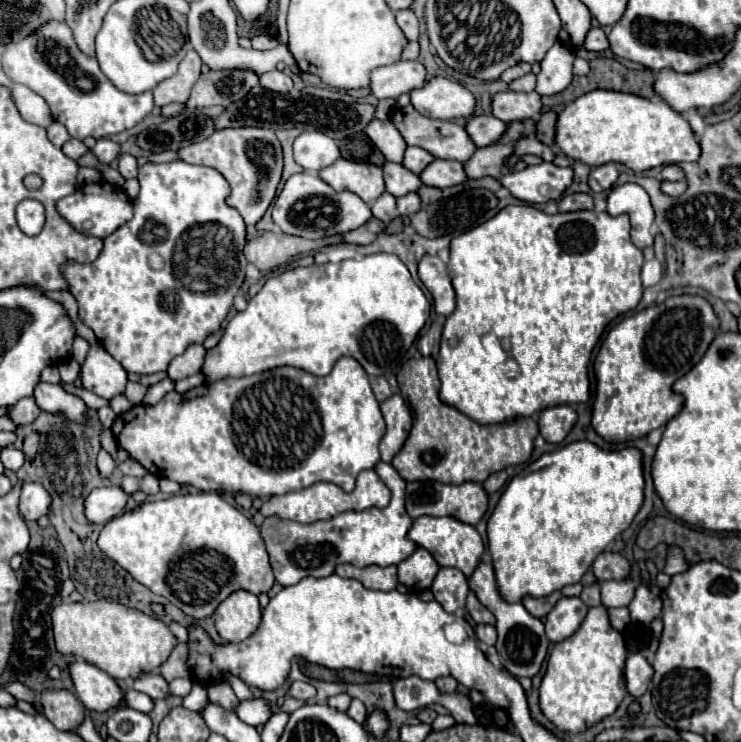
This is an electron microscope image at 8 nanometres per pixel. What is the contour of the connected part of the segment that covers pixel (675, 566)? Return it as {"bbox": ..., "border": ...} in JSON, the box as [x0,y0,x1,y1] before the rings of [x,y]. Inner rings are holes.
{"bbox":[665,546,689,574],"border":[[[673,546],[669,548],[669,554],[667,554],[667,566],[665,566],[665,572],[667,574],[681,574],[689,568],[689,562],[685,560],[685,554],[679,546]]]}

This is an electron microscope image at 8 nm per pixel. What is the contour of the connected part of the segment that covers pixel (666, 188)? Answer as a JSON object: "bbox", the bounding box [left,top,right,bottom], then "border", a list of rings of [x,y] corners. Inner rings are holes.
{"bbox":[661,182,687,196],"border":[[[661,182],[661,192],[667,196],[679,196],[687,188],[687,182]]]}

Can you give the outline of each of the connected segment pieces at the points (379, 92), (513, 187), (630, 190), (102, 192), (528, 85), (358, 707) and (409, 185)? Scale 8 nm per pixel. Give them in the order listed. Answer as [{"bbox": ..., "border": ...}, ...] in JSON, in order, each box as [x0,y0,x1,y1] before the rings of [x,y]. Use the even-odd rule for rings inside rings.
[{"bbox":[371,60,425,100],"border":[[[399,60],[391,66],[375,68],[371,72],[371,94],[377,100],[399,98],[403,92],[411,92],[425,84],[425,68],[421,62]]]},{"bbox":[501,162,573,204],"border":[[[553,162],[539,166],[527,166],[517,172],[509,172],[501,178],[501,184],[519,200],[529,204],[541,204],[559,200],[573,182],[573,168],[561,168]]]},{"bbox":[607,184,655,248],"border":[[[639,184],[615,186],[607,198],[607,212],[611,216],[627,214],[631,220],[631,240],[637,248],[653,246],[651,226],[655,222],[655,212],[649,194]]]},{"bbox":[57,182,133,238],"border":[[[97,182],[97,184],[79,186],[73,194],[61,198],[57,202],[57,210],[67,222],[71,222],[71,226],[75,226],[75,230],[97,238],[107,238],[131,218],[133,202],[121,188],[115,188],[109,182]]]},{"bbox":[511,72,535,92],"border":[[[529,72],[529,74],[525,74],[523,78],[511,82],[511,88],[513,88],[515,92],[531,92],[531,90],[535,88],[535,74]]]},{"bbox":[347,698,367,724],"border":[[[353,698],[347,714],[356,722],[362,724],[366,718],[367,709],[365,705],[357,698]]]},{"bbox":[383,162,421,196],"border":[[[387,162],[383,164],[383,172],[385,172],[385,186],[387,186],[387,192],[391,192],[393,196],[405,196],[409,192],[417,192],[421,188],[421,178],[407,170],[403,164],[393,164],[393,162]]]}]

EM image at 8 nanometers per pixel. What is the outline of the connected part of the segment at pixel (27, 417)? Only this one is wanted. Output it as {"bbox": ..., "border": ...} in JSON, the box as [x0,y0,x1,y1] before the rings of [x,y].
{"bbox":[9,398,41,424],"border":[[[23,398],[23,402],[17,402],[9,408],[9,416],[15,420],[15,424],[31,424],[41,414],[41,408],[37,406],[35,398]]]}

